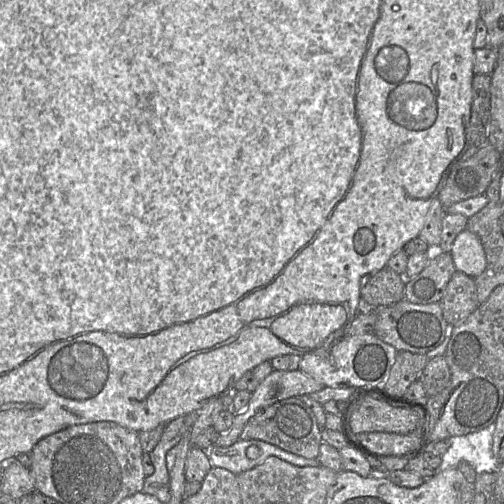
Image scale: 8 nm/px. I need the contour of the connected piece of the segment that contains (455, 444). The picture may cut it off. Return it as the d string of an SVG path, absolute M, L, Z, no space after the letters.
M492 427L477 432L449 438L450 447L441 456L440 469L457 468L460 461L467 461L477 473L493 473L497 462L492 453Z

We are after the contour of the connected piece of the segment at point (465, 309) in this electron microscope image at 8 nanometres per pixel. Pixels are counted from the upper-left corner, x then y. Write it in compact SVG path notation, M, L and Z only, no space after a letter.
M456 271L445 286L439 303L448 324L462 323L480 305L474 278Z

